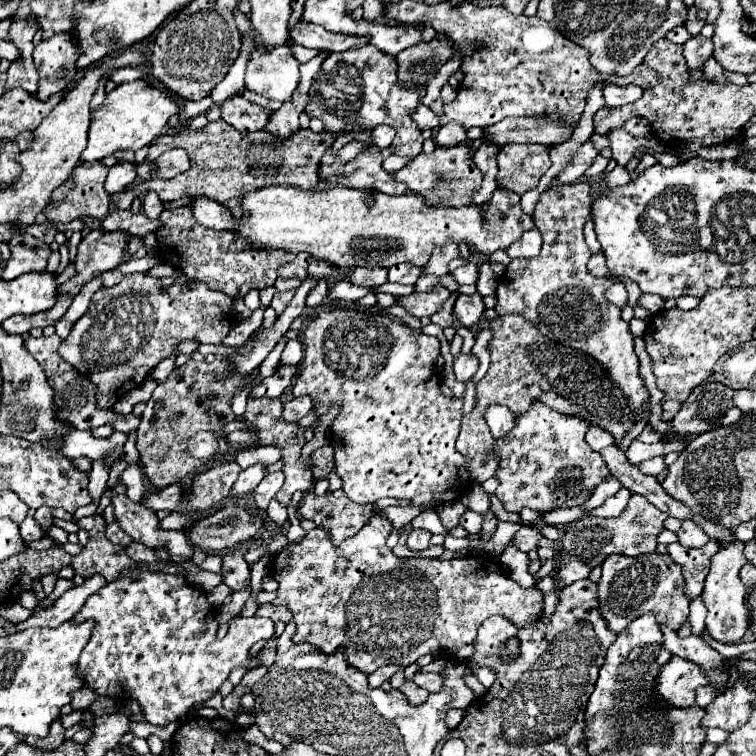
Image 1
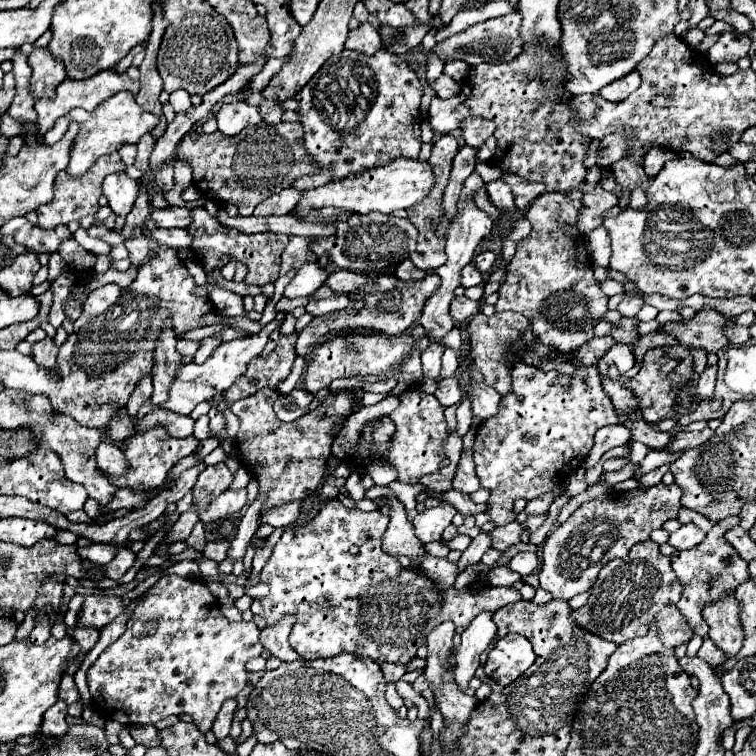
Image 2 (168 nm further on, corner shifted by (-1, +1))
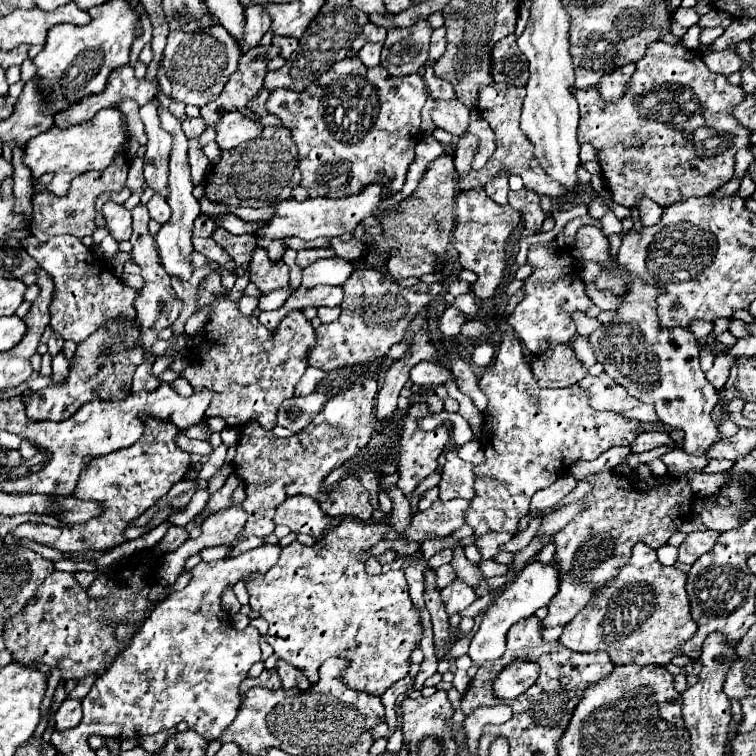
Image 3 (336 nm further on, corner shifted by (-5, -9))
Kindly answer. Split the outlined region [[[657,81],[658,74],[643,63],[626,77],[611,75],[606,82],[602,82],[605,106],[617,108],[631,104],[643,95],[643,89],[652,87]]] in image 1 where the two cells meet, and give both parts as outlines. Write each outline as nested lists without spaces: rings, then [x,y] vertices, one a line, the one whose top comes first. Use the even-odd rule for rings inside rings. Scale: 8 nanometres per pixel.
[[[642,63],[635,68],[634,73],[629,74],[626,77],[611,75],[606,82],[602,82],[602,87],[611,83],[619,86],[632,84],[640,86],[641,89],[647,89],[655,85],[657,81],[659,81],[658,74],[656,74],[654,70],[649,70],[649,68]]]
[[[606,84],[603,89],[603,99],[605,106],[617,108],[631,104],[643,95],[643,89],[640,86],[626,84],[619,86],[615,84]]]

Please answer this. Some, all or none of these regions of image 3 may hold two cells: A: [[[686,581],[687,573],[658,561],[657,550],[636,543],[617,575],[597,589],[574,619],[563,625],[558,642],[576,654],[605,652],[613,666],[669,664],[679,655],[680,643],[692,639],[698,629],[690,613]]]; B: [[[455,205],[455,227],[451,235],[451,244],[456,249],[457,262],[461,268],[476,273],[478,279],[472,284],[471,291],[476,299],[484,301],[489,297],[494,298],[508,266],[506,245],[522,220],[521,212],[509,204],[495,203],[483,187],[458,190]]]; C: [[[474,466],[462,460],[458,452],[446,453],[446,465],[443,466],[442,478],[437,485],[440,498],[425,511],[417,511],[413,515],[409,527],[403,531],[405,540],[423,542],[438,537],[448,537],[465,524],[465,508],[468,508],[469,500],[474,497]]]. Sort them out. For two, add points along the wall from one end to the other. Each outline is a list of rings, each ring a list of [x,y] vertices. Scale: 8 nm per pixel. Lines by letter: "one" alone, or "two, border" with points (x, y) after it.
A: one
B: one
C: two, border (439, 499), (463, 497), (468, 500)

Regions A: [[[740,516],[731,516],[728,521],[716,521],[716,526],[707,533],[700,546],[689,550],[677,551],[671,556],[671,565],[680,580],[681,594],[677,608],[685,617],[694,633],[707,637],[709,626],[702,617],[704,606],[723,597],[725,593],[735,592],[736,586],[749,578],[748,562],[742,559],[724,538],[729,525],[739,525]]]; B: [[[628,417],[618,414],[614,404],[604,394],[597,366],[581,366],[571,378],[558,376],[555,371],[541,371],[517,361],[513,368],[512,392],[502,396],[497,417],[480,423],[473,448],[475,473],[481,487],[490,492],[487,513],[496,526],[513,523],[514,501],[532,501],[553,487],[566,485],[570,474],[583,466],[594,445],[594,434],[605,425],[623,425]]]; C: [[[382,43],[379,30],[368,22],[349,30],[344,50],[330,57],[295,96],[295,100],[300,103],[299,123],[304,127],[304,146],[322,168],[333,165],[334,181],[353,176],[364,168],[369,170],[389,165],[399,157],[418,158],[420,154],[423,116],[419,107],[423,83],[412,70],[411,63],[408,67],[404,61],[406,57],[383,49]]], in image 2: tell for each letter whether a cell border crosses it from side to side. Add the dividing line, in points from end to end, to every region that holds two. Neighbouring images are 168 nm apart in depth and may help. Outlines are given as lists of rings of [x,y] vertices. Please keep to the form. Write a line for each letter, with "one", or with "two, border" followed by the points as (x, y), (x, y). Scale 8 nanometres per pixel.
A: one
B: one
C: two, border (381, 47), (372, 54), (365, 54), (357, 50), (345, 48)

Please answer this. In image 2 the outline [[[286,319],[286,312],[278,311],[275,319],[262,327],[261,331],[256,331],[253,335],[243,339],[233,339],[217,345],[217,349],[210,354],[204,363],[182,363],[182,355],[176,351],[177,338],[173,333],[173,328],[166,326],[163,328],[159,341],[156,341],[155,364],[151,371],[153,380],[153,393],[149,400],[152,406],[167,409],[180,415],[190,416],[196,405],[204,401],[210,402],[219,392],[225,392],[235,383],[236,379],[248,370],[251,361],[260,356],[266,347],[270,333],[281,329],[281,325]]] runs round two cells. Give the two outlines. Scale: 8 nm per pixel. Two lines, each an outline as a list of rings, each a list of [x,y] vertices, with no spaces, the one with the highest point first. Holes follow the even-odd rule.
[[[278,311],[275,319],[262,327],[261,331],[256,331],[253,335],[248,335],[243,339],[233,339],[233,341],[217,345],[217,349],[202,364],[192,362],[182,365],[179,376],[176,376],[176,380],[172,384],[168,402],[163,404],[162,408],[180,415],[190,416],[190,412],[195,409],[196,405],[204,401],[210,402],[216,394],[225,392],[240,375],[247,372],[251,361],[261,355],[260,353],[262,353],[269,340],[270,333],[276,331],[276,329],[281,329],[280,326],[284,319],[286,319],[286,312]]]
[[[170,326],[163,328],[159,341],[156,341],[155,364],[151,371],[153,393],[149,402],[157,408],[167,404],[172,384],[184,365],[183,356],[176,351],[176,342],[177,338]]]

